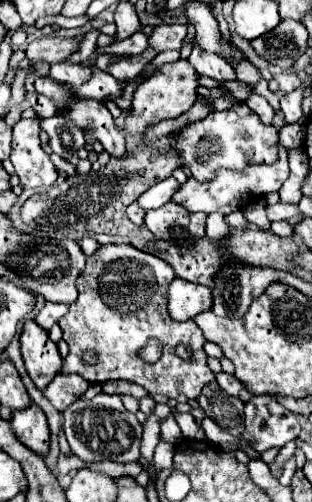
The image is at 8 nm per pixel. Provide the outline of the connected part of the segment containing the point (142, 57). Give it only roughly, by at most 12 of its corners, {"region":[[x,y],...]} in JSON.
{"region":[[149,46],[143,54],[123,58],[109,66],[117,80],[139,76],[157,50]]}

